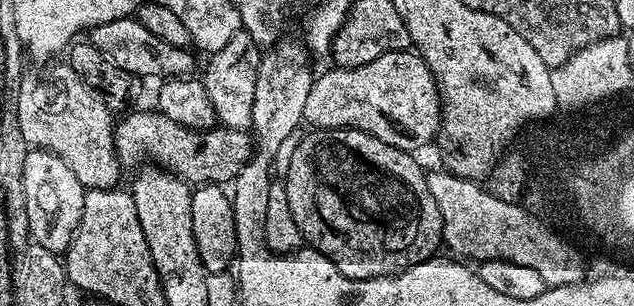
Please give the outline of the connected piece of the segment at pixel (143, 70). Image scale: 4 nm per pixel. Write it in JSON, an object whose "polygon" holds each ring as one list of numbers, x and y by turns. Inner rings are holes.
{"polygon":[[135,16,92,26,89,41,93,48,105,52,105,56,109,56,109,60,113,60,117,68,125,68,125,72,133,72,144,80,150,79,150,74,159,74,160,79,165,79,182,78,196,73,195,58,190,54,192,51,188,47,165,44,165,40,153,36,149,28,145,28,145,24,141,24]]}

